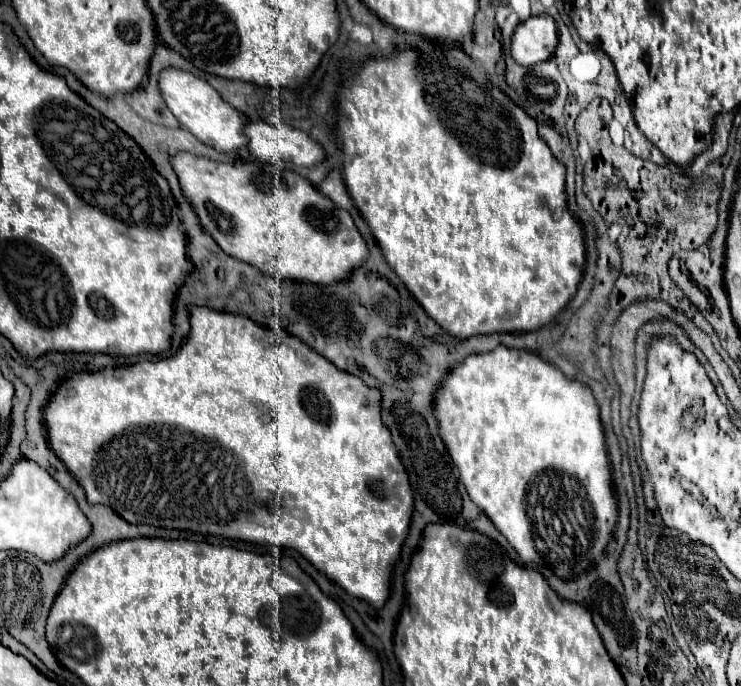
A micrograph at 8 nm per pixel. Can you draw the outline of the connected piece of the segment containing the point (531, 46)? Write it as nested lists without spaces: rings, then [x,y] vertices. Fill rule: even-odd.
[[[549,15],[529,17],[519,23],[511,39],[511,55],[517,65],[529,67],[547,61],[557,47],[557,27]]]

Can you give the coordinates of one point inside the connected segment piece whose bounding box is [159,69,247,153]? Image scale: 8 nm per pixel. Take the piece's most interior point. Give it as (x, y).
(196, 105)

